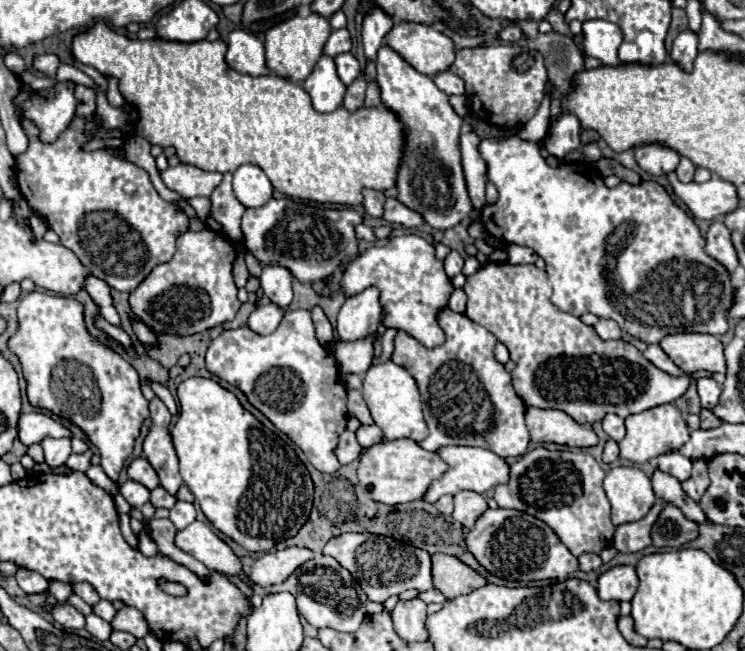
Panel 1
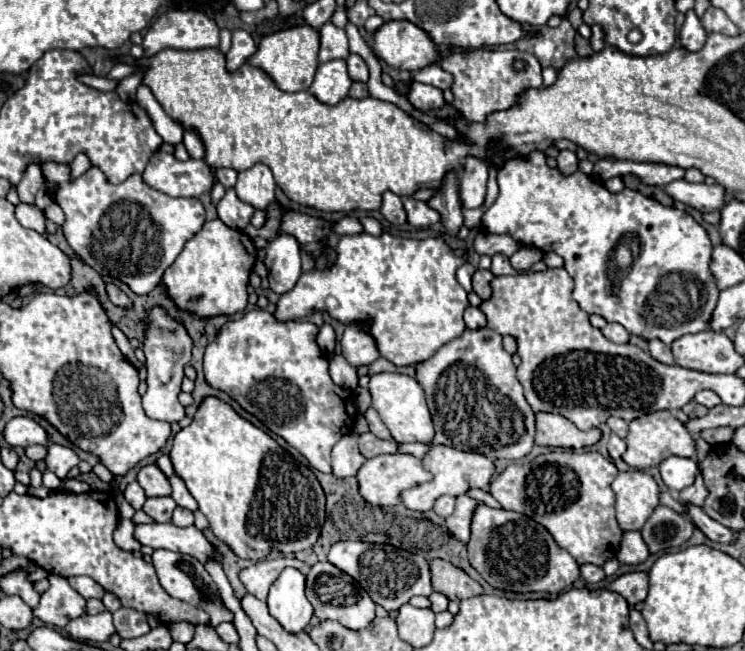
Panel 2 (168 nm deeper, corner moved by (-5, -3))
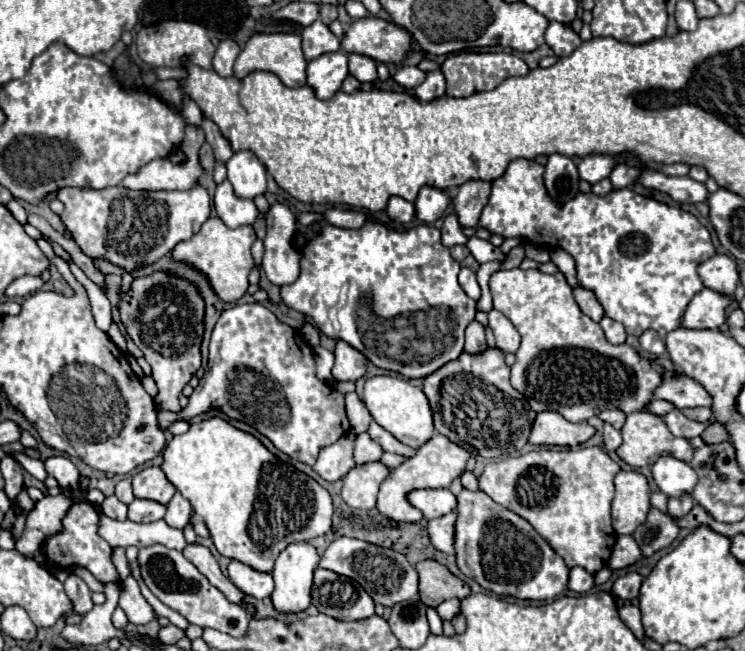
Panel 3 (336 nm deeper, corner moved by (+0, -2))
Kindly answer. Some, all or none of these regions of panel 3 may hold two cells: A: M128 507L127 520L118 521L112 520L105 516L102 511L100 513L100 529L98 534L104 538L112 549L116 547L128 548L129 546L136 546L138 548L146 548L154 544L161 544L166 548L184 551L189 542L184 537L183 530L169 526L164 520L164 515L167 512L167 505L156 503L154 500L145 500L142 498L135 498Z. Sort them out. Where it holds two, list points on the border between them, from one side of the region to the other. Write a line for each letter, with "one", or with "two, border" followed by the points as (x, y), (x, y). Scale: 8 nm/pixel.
A: two, border (127, 519), (142, 522), (163, 519)

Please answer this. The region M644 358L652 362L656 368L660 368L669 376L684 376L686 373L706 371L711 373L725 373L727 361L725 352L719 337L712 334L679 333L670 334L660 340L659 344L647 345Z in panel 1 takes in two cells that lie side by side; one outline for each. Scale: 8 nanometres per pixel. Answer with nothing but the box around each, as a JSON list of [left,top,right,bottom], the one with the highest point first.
[[659,334,726,373],[643,344,687,378]]

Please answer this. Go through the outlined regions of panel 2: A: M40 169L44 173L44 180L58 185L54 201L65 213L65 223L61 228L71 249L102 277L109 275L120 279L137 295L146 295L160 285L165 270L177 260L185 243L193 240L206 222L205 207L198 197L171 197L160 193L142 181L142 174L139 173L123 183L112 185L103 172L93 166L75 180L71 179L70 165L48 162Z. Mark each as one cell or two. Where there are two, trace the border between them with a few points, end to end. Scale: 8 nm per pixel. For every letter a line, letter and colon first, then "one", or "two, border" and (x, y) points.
A: one

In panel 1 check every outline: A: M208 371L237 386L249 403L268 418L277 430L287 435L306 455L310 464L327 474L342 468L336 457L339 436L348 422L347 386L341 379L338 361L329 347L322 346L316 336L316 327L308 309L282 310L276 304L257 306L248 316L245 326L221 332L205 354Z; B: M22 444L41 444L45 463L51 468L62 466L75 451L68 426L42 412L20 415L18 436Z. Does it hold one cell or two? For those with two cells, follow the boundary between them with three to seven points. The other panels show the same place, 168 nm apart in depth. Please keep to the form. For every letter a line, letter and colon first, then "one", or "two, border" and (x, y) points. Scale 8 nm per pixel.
A: two, border (285, 311), (279, 324), (267, 334), (257, 333), (245, 326)
B: two, border (70, 439), (62, 436), (57, 438), (49, 436), (38, 443)

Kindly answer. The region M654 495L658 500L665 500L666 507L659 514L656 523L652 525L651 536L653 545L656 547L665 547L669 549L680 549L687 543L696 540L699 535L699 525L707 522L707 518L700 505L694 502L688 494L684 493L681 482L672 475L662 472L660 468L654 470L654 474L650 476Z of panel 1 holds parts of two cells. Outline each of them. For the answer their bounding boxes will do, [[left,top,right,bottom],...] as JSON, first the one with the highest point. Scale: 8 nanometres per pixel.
[[650,468,707,525],[651,503,699,549]]

